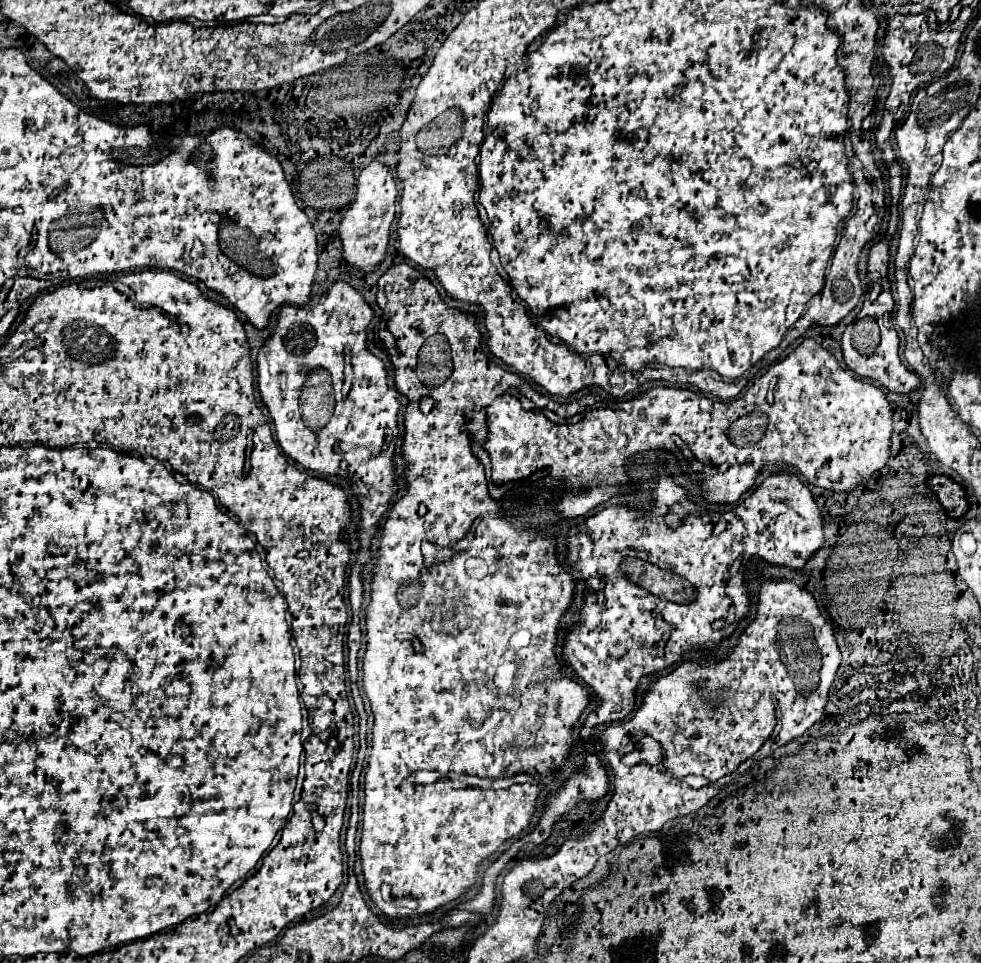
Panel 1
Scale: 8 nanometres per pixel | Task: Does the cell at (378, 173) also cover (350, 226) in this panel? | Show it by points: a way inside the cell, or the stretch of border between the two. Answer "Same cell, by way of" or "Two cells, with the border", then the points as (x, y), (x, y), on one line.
Same cell, by way of (375, 196), (358, 208)

